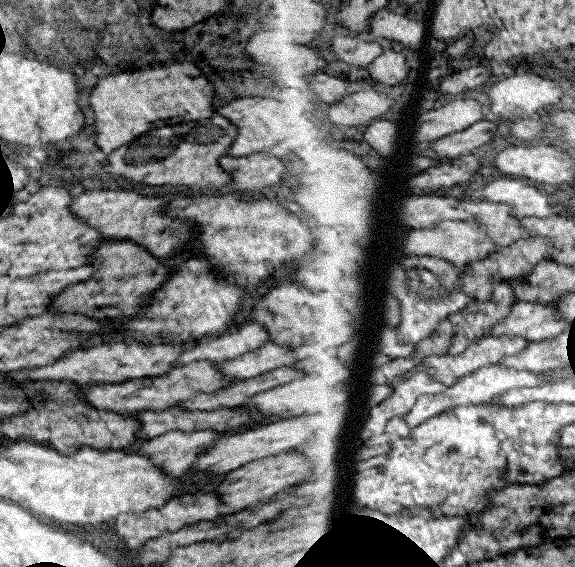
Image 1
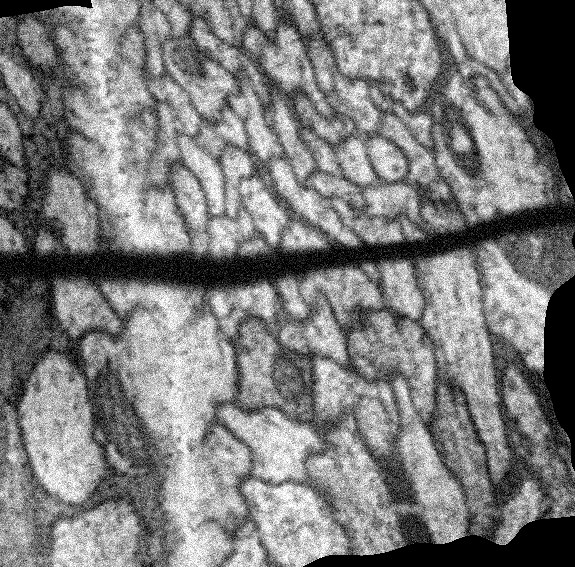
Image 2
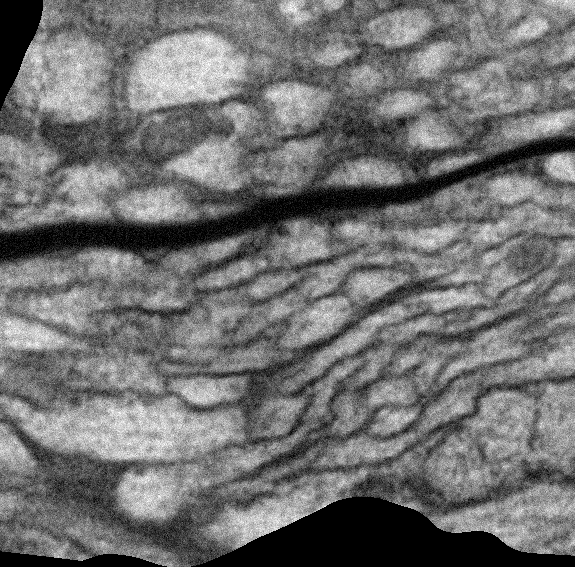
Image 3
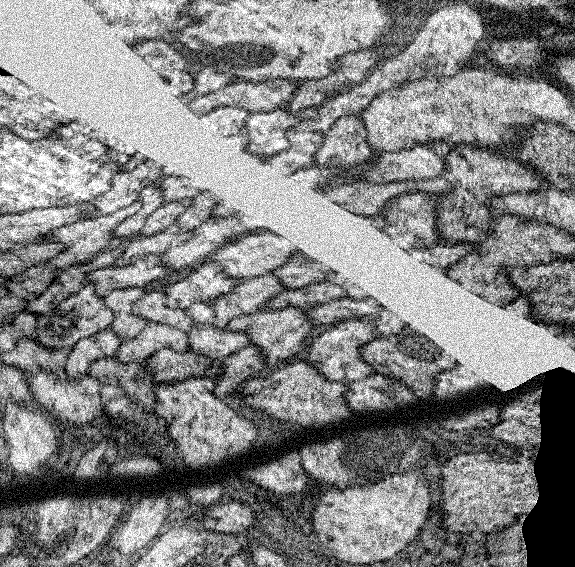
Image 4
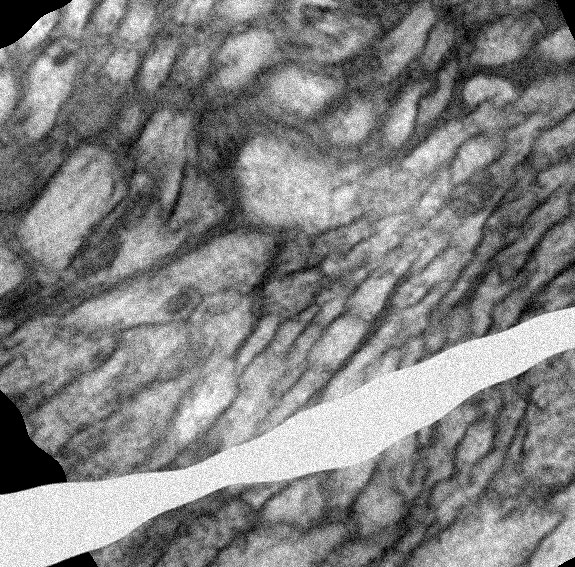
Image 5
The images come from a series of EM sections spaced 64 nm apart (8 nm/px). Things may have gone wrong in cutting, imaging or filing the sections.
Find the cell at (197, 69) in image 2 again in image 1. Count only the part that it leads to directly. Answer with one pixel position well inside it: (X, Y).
(428, 290)

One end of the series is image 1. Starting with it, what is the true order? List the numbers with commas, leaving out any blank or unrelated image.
1, 5, 3, 4, 2

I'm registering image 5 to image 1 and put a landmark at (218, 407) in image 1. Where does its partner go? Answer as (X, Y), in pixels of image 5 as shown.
(282, 395)

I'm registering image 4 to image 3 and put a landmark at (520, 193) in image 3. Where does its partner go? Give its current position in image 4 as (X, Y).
(78, 391)

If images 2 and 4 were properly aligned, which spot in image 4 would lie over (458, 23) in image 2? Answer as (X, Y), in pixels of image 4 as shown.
(127, 18)

